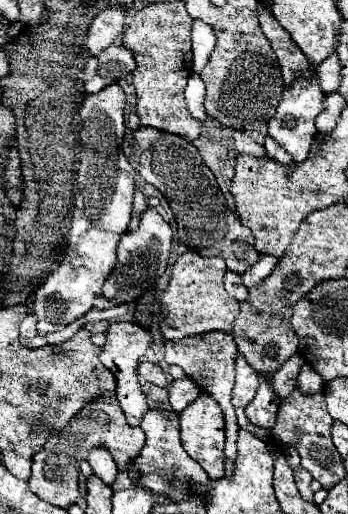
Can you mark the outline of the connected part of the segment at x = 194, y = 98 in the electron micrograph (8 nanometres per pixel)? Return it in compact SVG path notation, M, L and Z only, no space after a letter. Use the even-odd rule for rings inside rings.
M196 73L190 75L184 95L186 95L186 105L188 105L190 115L194 119L198 119L198 121L204 121L206 119L206 111L204 111L204 81Z

